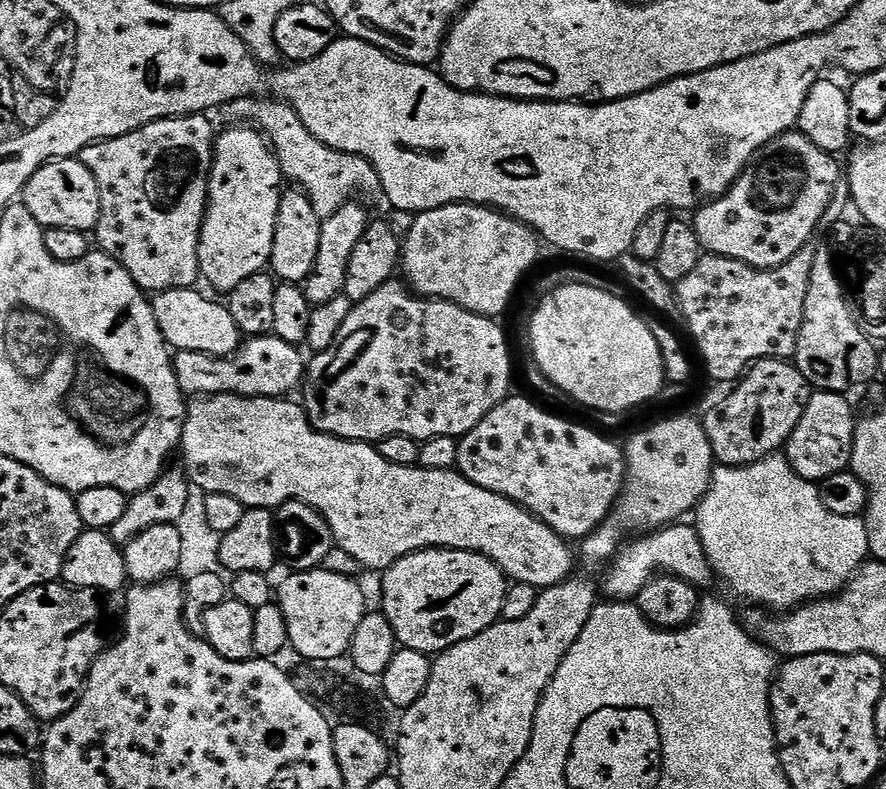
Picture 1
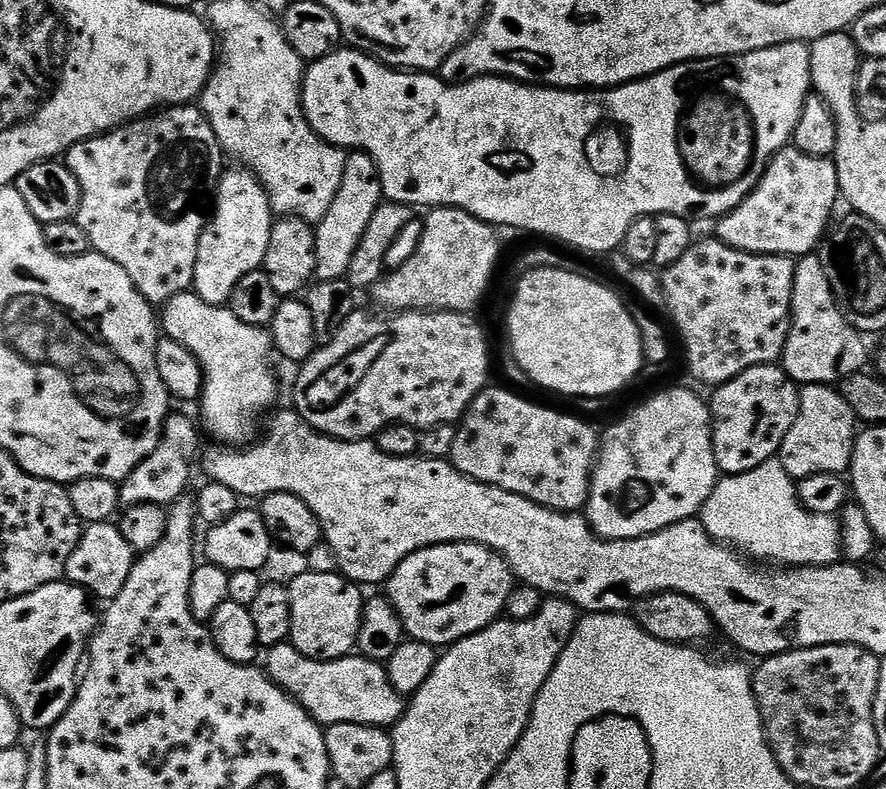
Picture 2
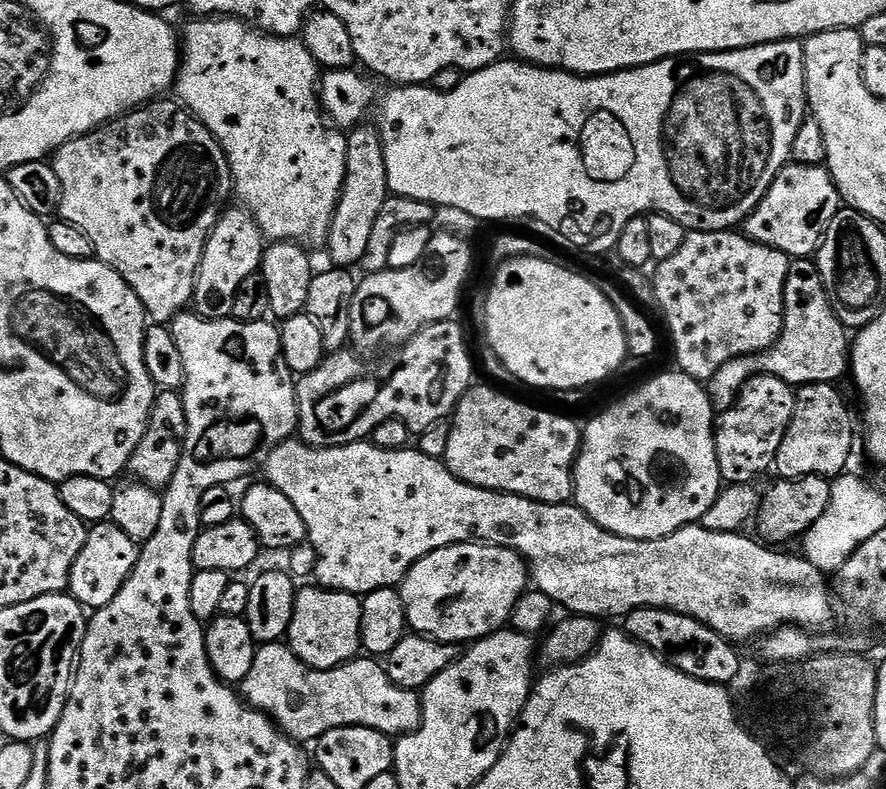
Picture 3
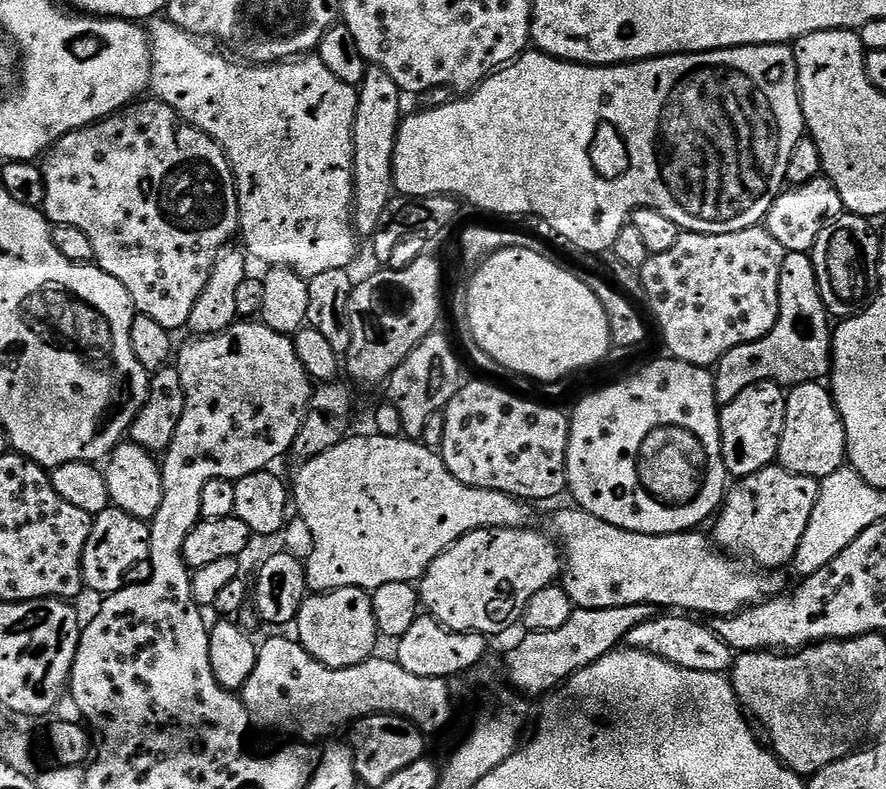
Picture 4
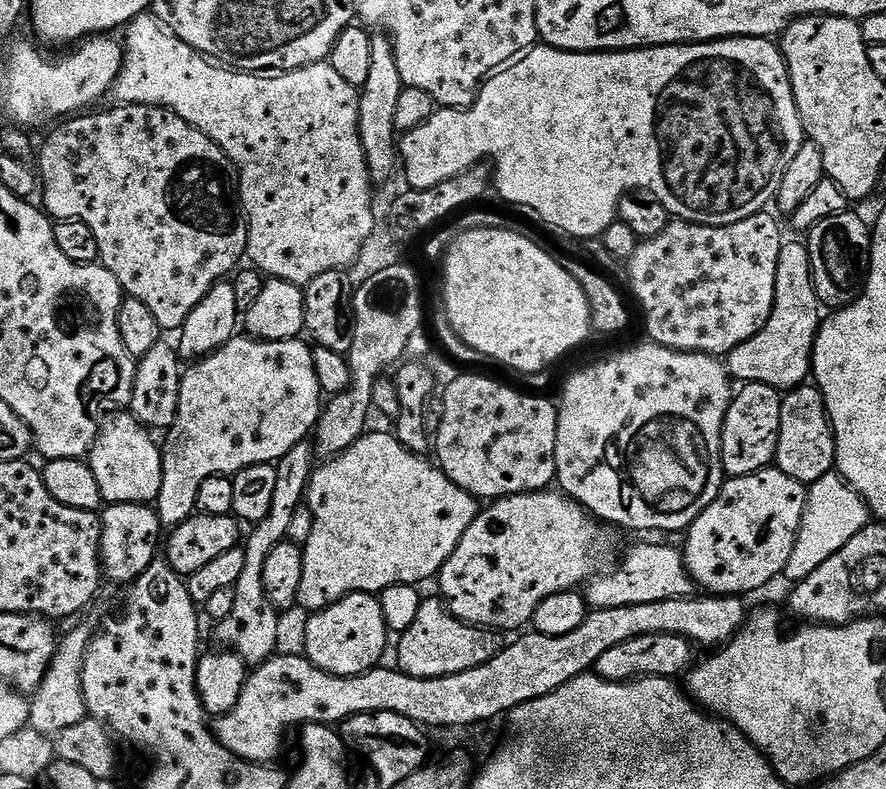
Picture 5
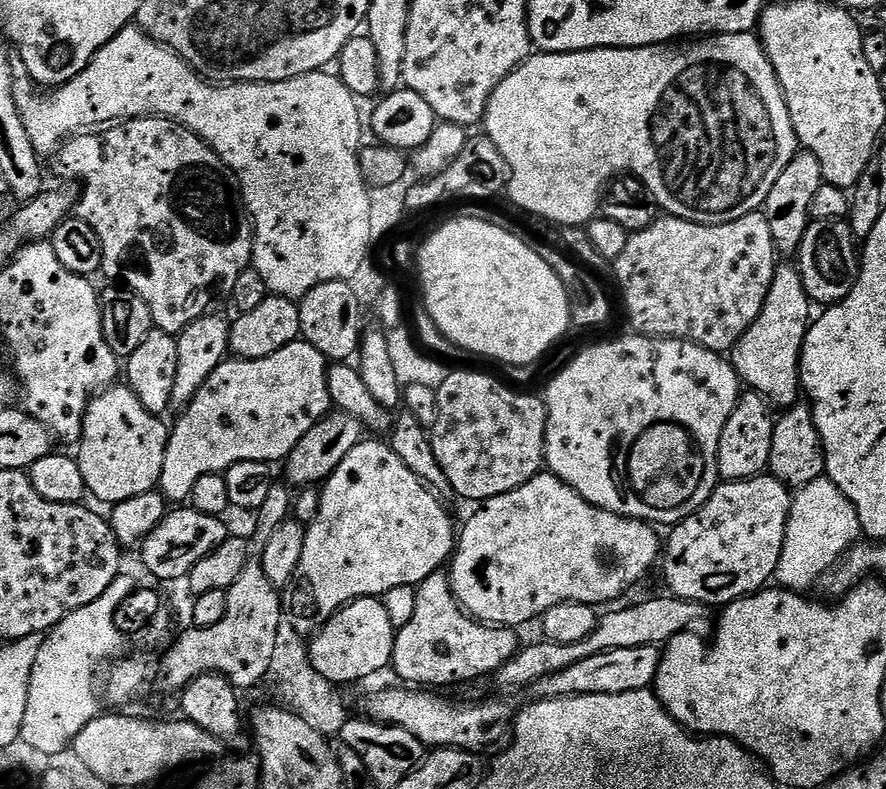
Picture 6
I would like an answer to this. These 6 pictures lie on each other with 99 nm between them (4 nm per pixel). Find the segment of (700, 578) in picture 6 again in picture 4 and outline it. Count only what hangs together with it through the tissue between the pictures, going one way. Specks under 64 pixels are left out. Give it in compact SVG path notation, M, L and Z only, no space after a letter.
M769 466L758 470L758 474L750 474L737 479L727 489L723 504L718 509L718 515L711 525L710 539L721 553L732 558L745 556L753 560L760 568L780 568L783 564L791 565L796 559L796 551L802 542L802 534L806 534L806 525L810 522L810 514L814 514L814 502L818 502L820 481L787 472L779 466Z

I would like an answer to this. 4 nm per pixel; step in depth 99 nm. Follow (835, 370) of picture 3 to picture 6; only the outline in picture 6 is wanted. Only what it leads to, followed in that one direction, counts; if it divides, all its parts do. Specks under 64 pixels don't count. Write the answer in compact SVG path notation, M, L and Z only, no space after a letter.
M781 263L774 274L770 294L766 294L762 314L758 314L750 330L742 334L730 353L730 363L741 381L751 391L759 392L769 405L780 410L791 408L802 396L800 351L814 316L812 308L814 304L806 294L799 267L795 263Z

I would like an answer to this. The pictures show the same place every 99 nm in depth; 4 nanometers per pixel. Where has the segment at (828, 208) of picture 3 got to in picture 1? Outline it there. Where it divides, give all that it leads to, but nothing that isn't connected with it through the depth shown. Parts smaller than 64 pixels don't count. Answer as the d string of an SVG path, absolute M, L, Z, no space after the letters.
M799 130L774 137L765 148L757 152L744 173L732 183L729 192L695 209L693 216L696 217L691 217L690 223L698 234L701 249L713 256L734 258L752 268L782 266L782 262L794 258L798 250L806 247L820 219L825 219L828 204L836 193L837 184L842 180L842 168L836 165L836 160L833 153L818 150L818 146L814 146L814 142L810 142L810 138L803 136Z

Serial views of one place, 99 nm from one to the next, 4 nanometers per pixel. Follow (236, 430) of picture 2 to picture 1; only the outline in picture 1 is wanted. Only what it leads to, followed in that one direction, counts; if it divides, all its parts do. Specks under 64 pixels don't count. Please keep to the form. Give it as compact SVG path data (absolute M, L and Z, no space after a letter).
M195 287L175 288L151 297L158 330L172 350L198 350L211 356L230 356L242 343L242 333L234 326L230 310L223 303L207 300Z

